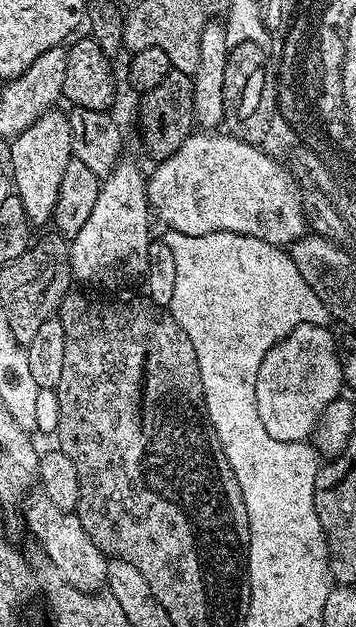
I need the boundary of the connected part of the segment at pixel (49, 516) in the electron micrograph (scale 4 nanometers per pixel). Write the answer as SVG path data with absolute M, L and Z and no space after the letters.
M37 498L31 504L29 502L24 512L30 532L39 540L46 556L66 585L91 592L106 583L108 559L85 532L78 513L57 508L52 501L44 498Z

